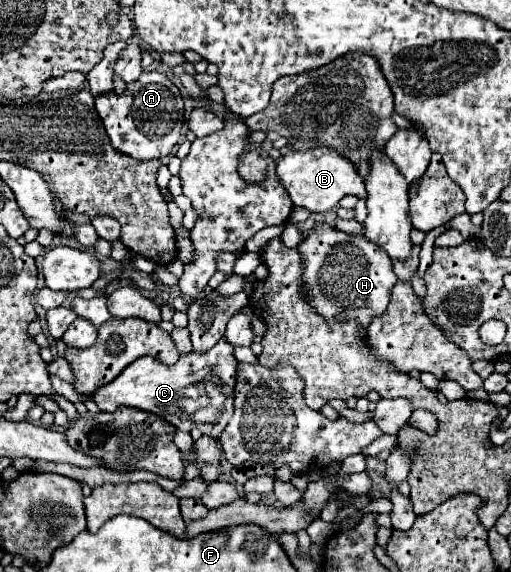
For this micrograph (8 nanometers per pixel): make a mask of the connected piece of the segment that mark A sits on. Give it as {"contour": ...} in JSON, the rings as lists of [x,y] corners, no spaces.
{"contour":[[[143,72],[135,82],[129,82],[123,94],[109,92],[109,96],[95,96],[97,114],[113,142],[113,148],[137,160],[167,158],[181,136],[183,98],[179,88],[159,72]]]}

